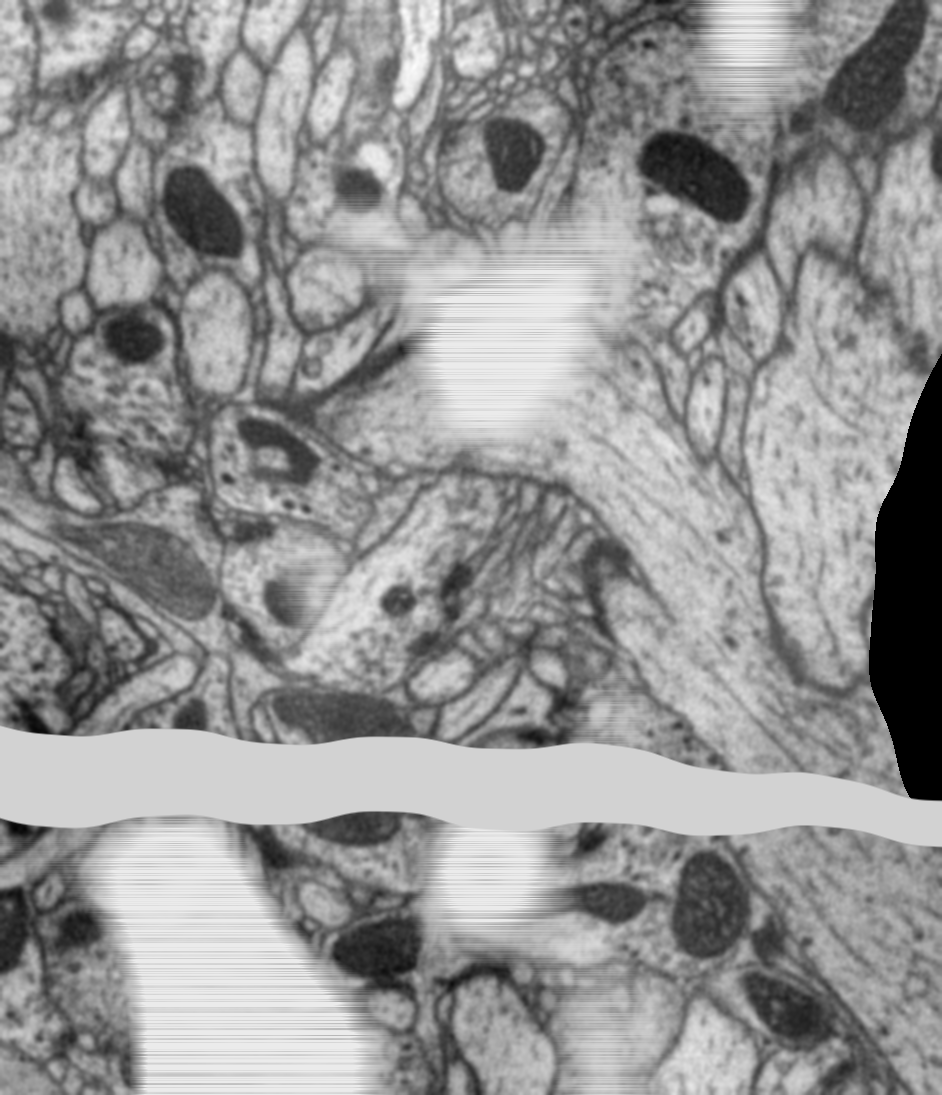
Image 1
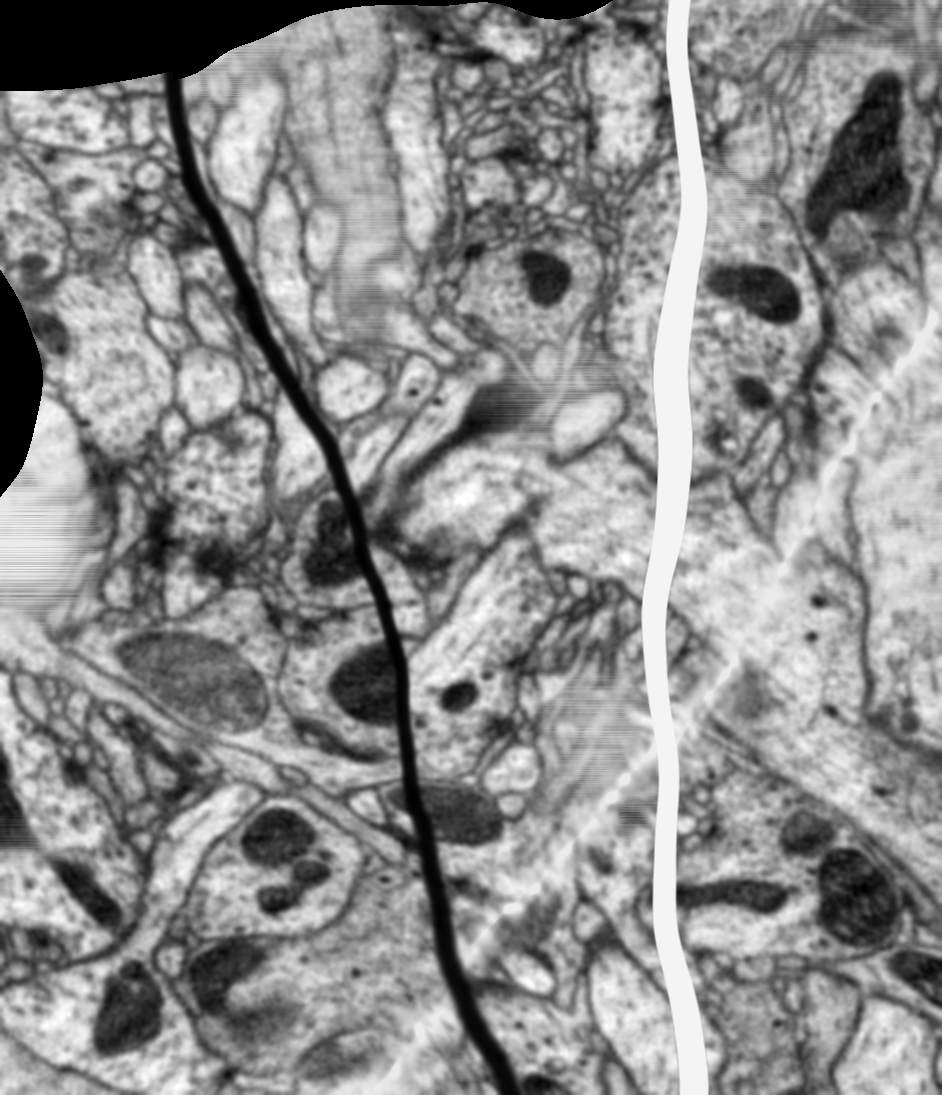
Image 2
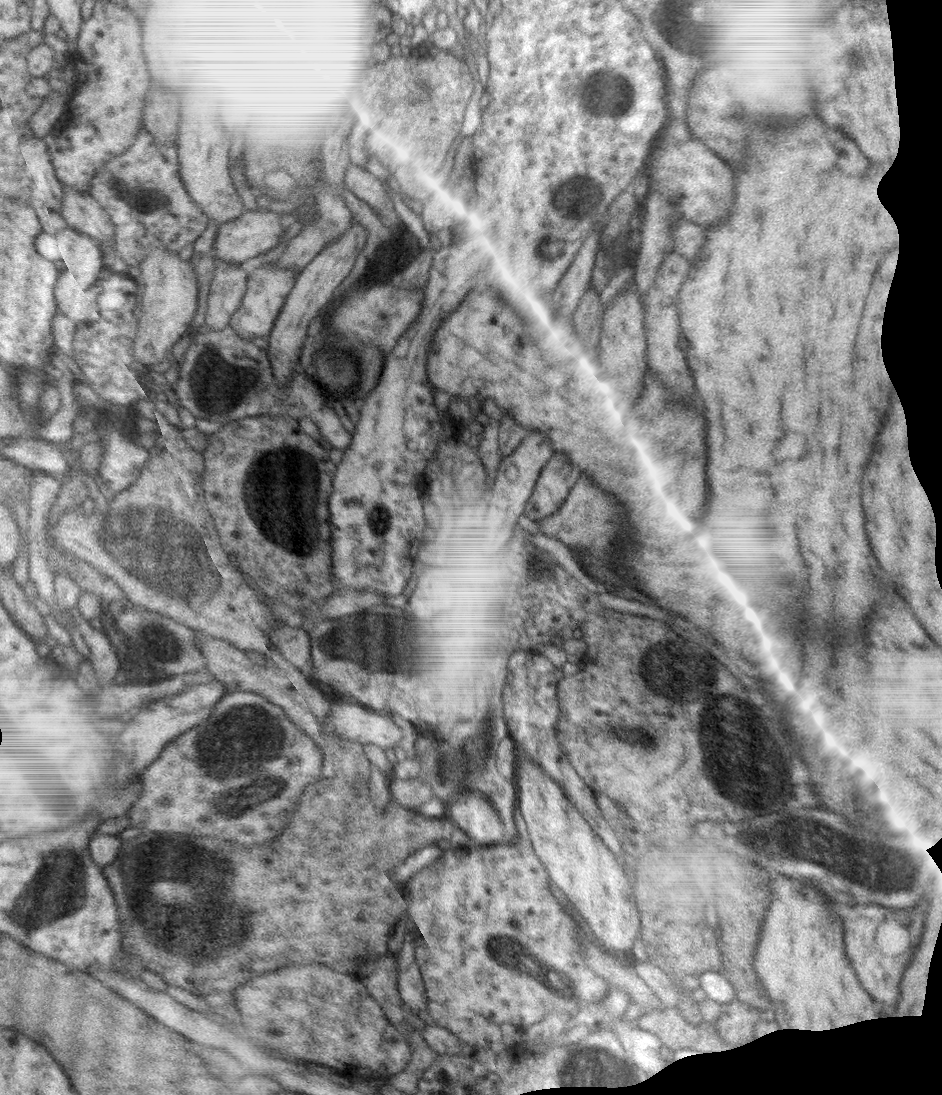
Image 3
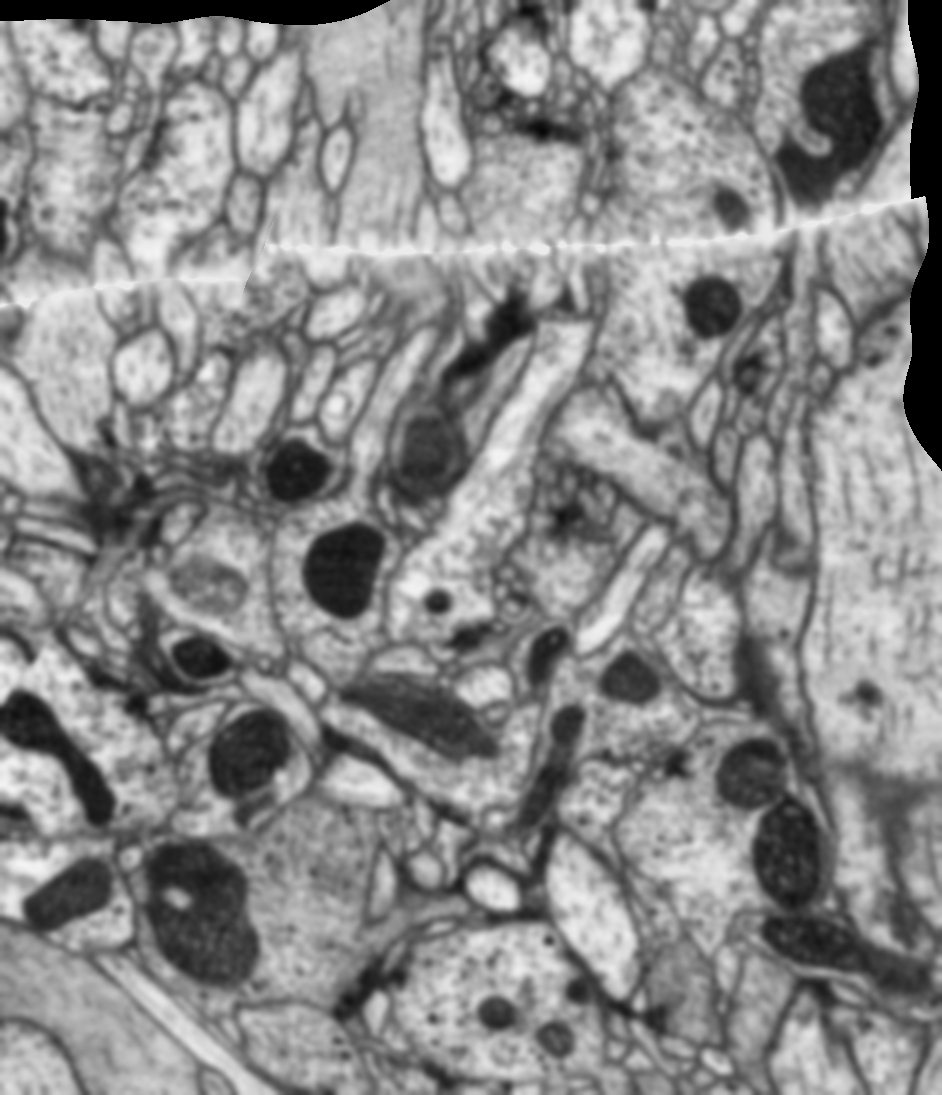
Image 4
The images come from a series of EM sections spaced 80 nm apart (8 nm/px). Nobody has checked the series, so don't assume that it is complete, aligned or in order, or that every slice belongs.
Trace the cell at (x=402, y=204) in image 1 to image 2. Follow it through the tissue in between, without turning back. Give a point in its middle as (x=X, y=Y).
(x=444, y=331)

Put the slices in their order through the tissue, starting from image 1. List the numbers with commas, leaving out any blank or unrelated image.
1, 2, 3, 4

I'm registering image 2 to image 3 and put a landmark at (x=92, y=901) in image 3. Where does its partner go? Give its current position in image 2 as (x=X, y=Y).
(x=167, y=1024)

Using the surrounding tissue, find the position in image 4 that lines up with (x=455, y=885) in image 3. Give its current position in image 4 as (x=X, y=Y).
(x=459, y=958)

